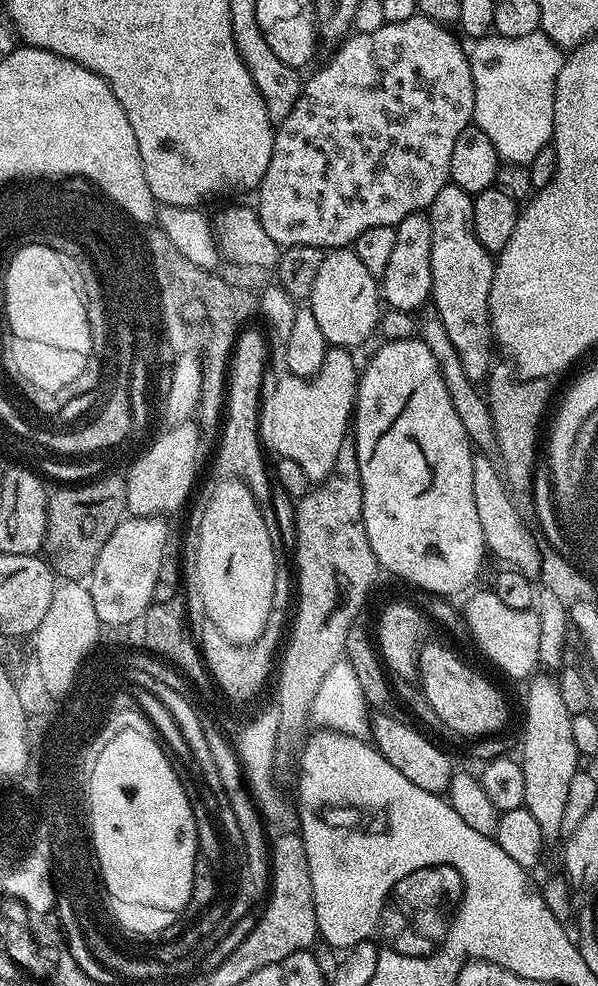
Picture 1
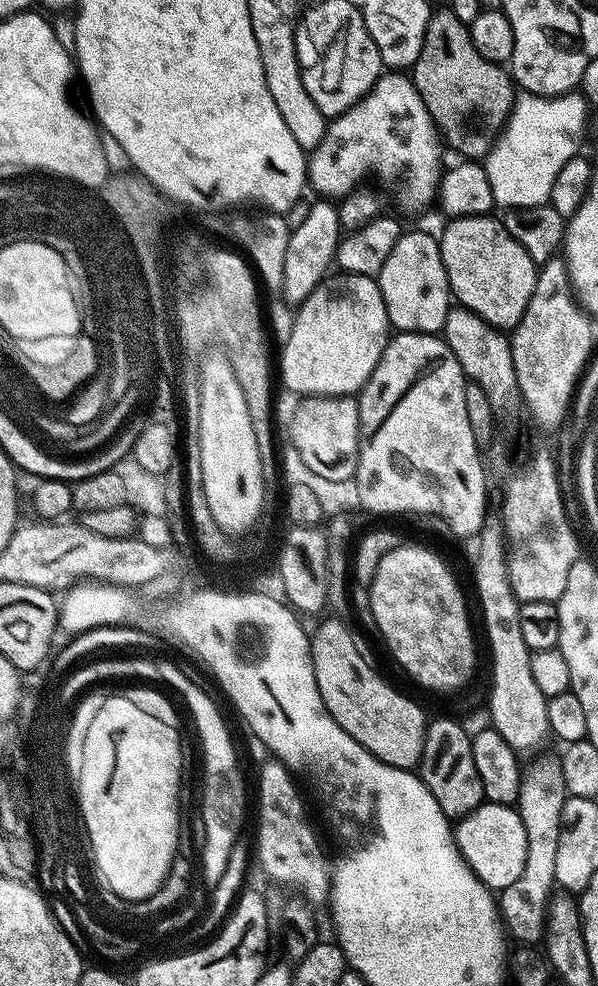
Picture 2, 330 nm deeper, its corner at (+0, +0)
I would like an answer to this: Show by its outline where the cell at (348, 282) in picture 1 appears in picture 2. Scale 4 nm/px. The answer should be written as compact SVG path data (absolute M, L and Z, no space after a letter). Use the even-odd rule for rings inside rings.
M340 272L339 274L329 275L321 284L313 290L305 298L304 303L299 305L294 312L295 320L293 322L293 329L290 330L290 338L282 344L280 348L280 368L278 364L278 376L282 381L283 387L299 393L301 397L306 396L352 396L359 393L360 389L364 387L365 382L370 378L370 374L374 370L374 366L378 366L378 362L382 358L384 348L388 345L390 339L390 325L388 322L388 315L386 314L386 306L384 299L380 293L379 283L371 276L363 276L362 274L350 274L349 272Z

